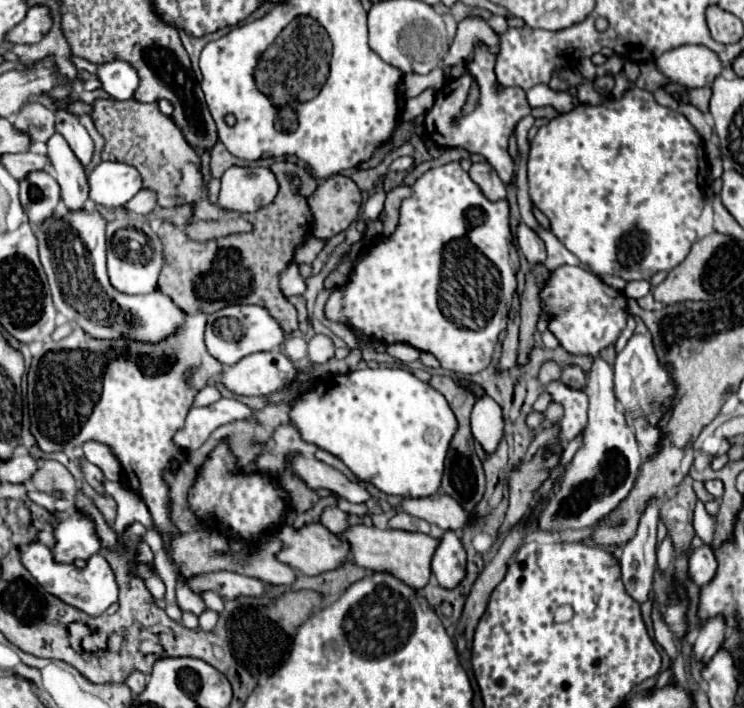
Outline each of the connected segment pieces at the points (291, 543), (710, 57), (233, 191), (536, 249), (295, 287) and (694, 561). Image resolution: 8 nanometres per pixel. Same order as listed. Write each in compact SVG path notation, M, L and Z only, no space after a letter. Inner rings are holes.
M313 522L313 524L305 524L299 530L295 530L293 526L281 526L275 536L283 542L283 548L279 550L277 558L281 562L285 562L287 566L291 566L297 572L303 572L307 576L317 576L323 574L327 570L337 568L339 564L343 564L349 556L349 548L347 542L343 542L337 534L327 532L327 528L323 528L323 524Z
M677 46L667 50L655 60L657 68L669 78L669 82L685 88L703 88L723 72L715 52L703 46Z
M229 168L221 178L219 208L235 214L255 212L277 196L279 184L269 168Z
M519 224L517 228L517 240L519 240L519 246L521 246L521 252L525 254L527 262L531 266L537 266L537 264L543 264L545 262L545 244L543 240L525 224Z
M289 264L289 266L285 268L285 272L283 272L281 278L279 278L279 286L281 286L281 292L283 292L287 298L305 292L305 280L301 278L297 264Z
M707 546L707 548L695 548L691 552L691 558L689 558L689 574L691 578L699 584L699 586L705 586L713 580L717 572L717 560L715 560L715 554L713 550Z

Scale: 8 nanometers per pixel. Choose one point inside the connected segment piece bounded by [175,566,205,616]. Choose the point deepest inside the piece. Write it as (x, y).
(186, 599)

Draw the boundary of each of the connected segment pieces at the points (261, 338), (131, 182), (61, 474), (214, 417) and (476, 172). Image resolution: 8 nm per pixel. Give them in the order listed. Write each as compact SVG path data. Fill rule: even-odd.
M233 304L225 306L207 318L207 330L205 330L205 344L211 356L215 356L221 364L235 364L243 356L253 352L265 352L265 350L277 350L285 340L283 330L279 328L279 322L265 310L253 304Z
M99 162L87 176L89 182L88 204L105 208L119 208L127 204L139 190L139 172L123 162Z
M57 460L41 462L41 466L33 472L31 482L41 492L49 492L51 484L55 484L55 488L59 488L59 492L63 492L67 496L75 496L77 494L75 480L73 480L71 472L63 464L59 464Z
M221 398L215 404L203 408L191 408L185 418L183 430L175 434L175 444L179 444L179 448L183 448L185 452L193 452L203 446L203 442L215 428L245 418L251 418L251 410L245 404L229 398Z
M485 160L485 162L475 162L469 170L469 176L473 182L479 184L481 192L489 198L489 200L501 200L505 198L507 190L505 190L505 184L501 182L501 178L497 176L497 172L491 168L491 164Z

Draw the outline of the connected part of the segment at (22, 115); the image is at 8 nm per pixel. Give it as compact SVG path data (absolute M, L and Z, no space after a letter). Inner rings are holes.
M35 100L23 104L13 124L15 128L27 132L33 142L47 142L55 134L55 114Z

